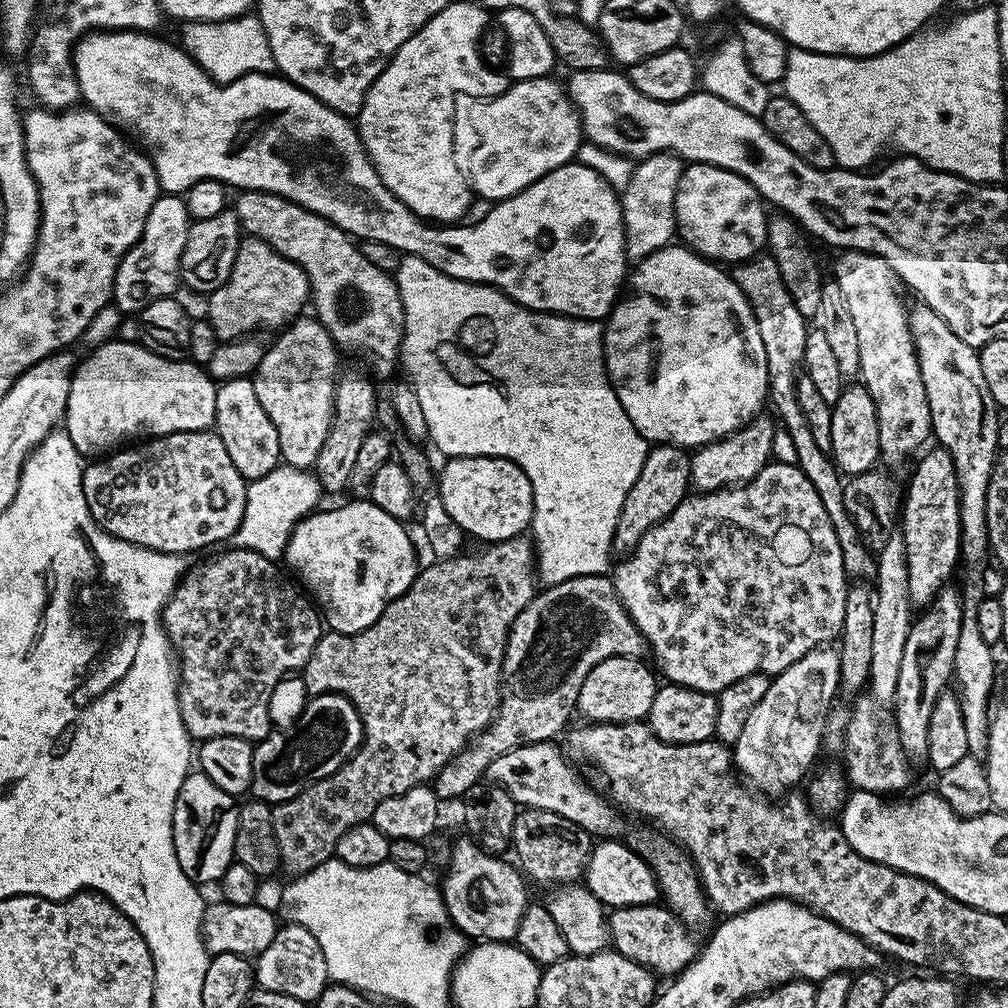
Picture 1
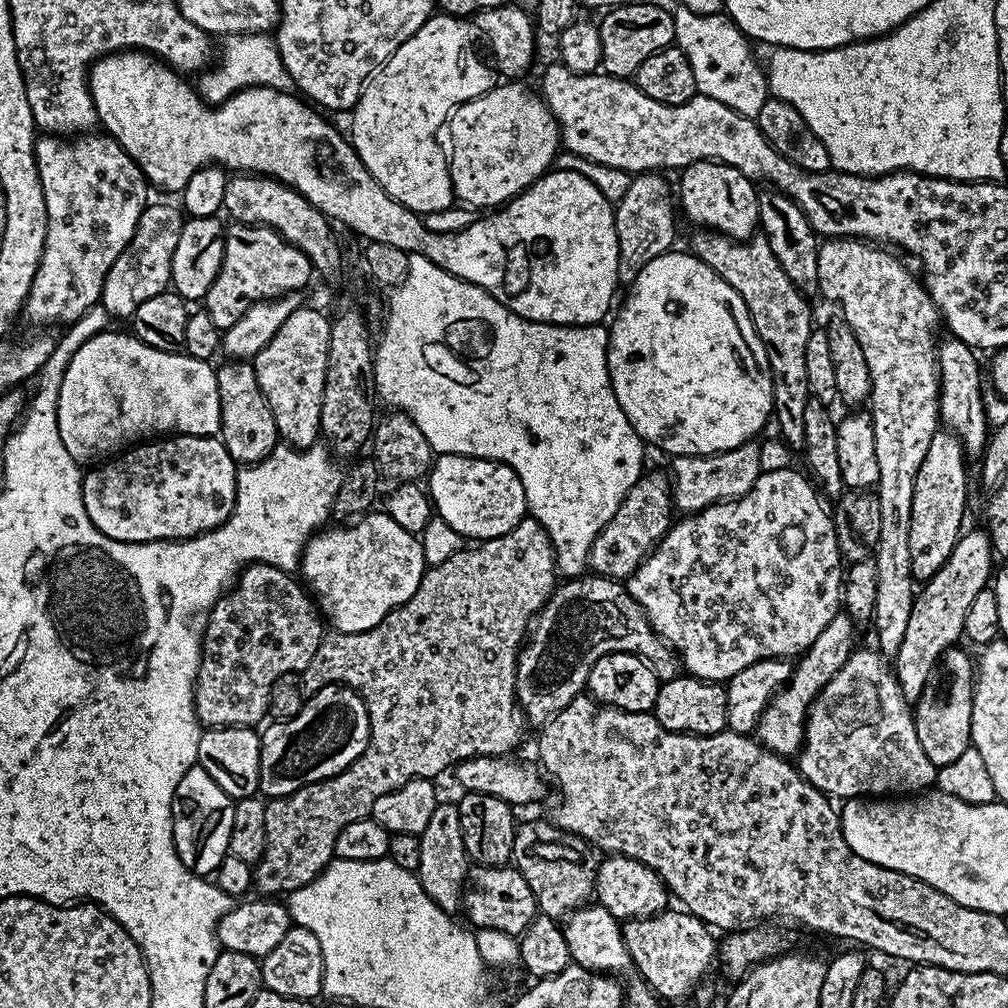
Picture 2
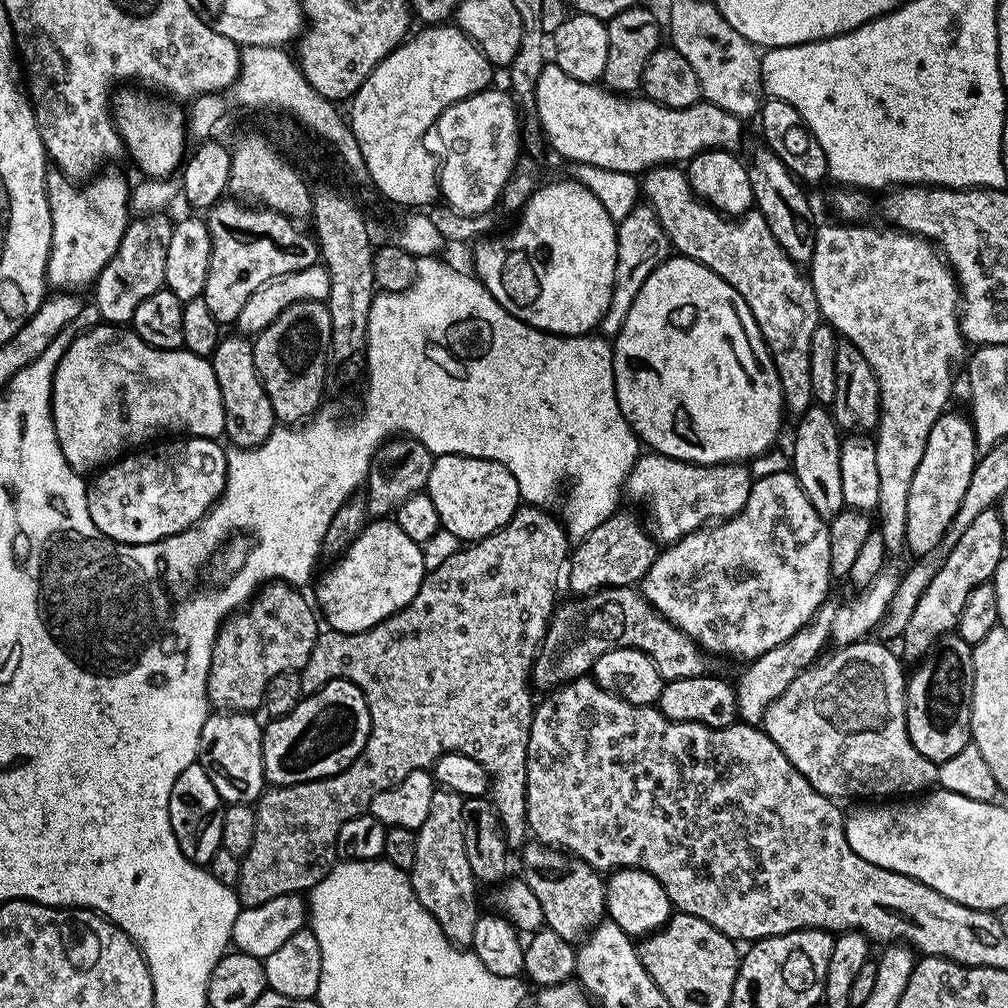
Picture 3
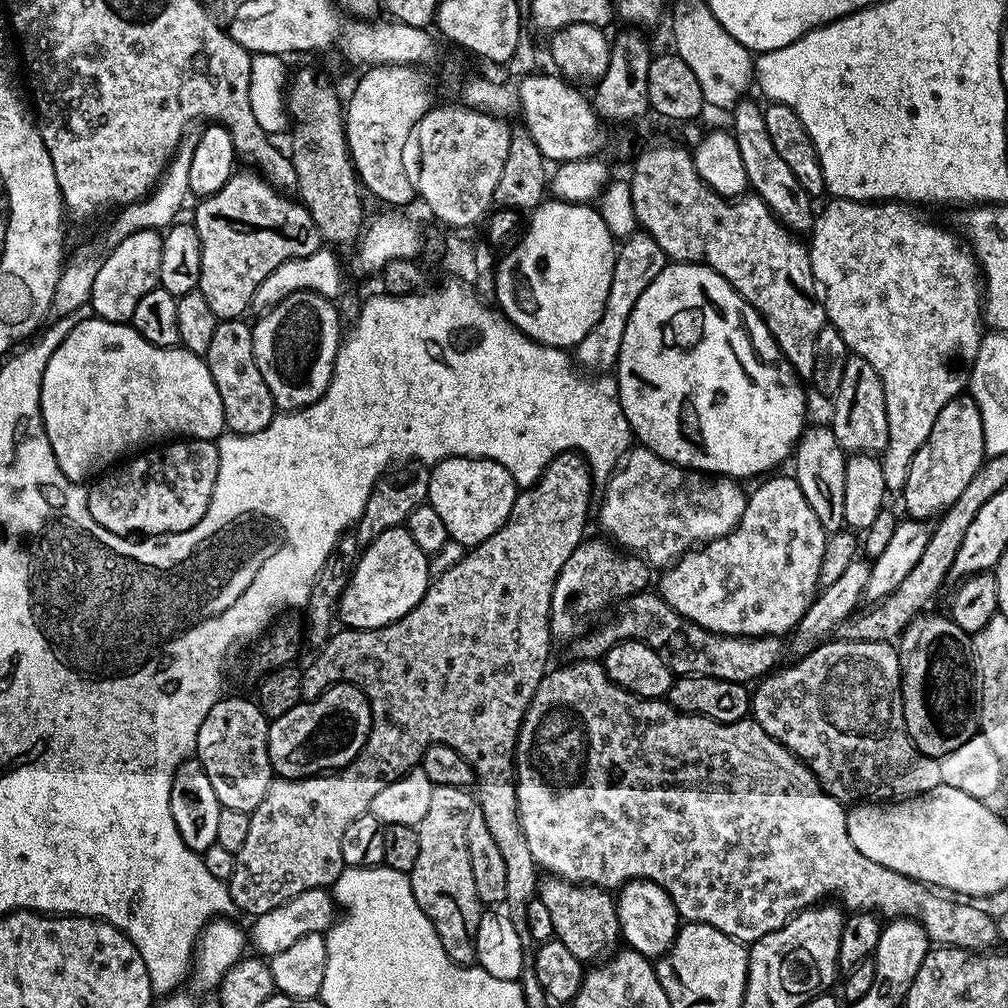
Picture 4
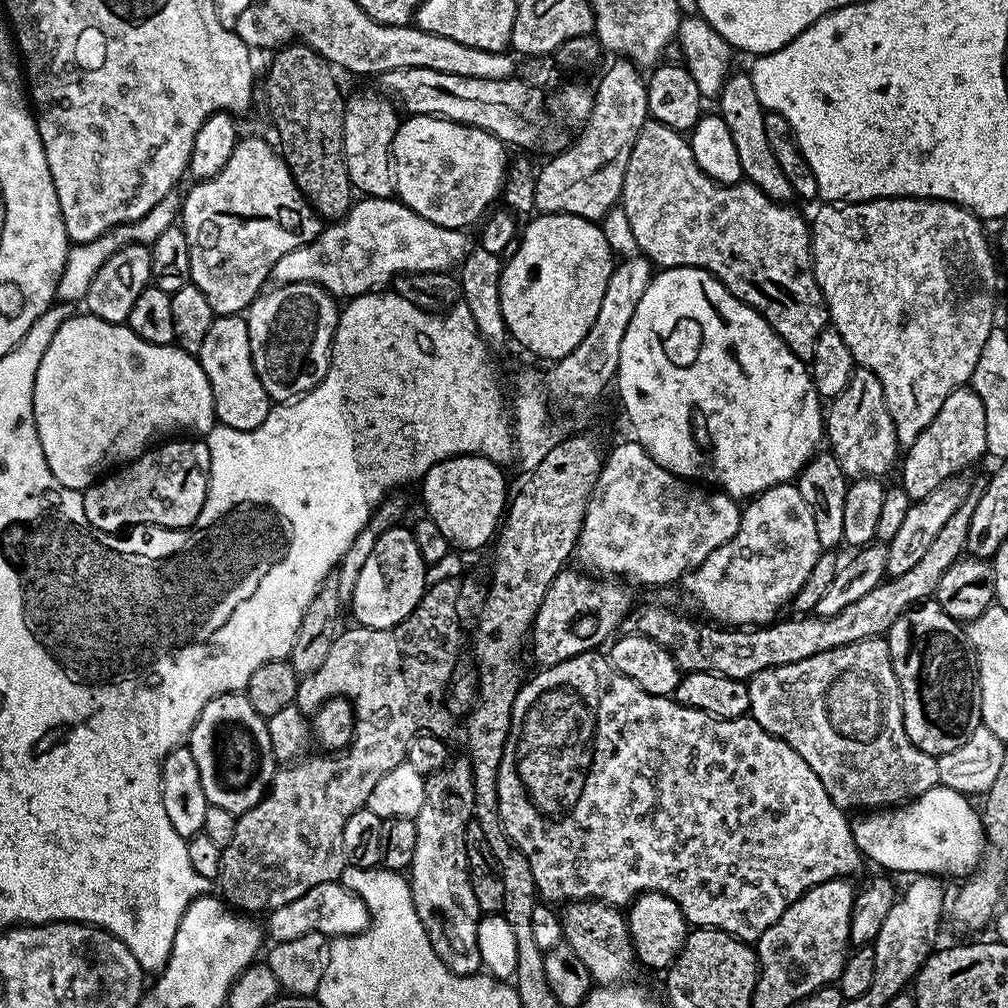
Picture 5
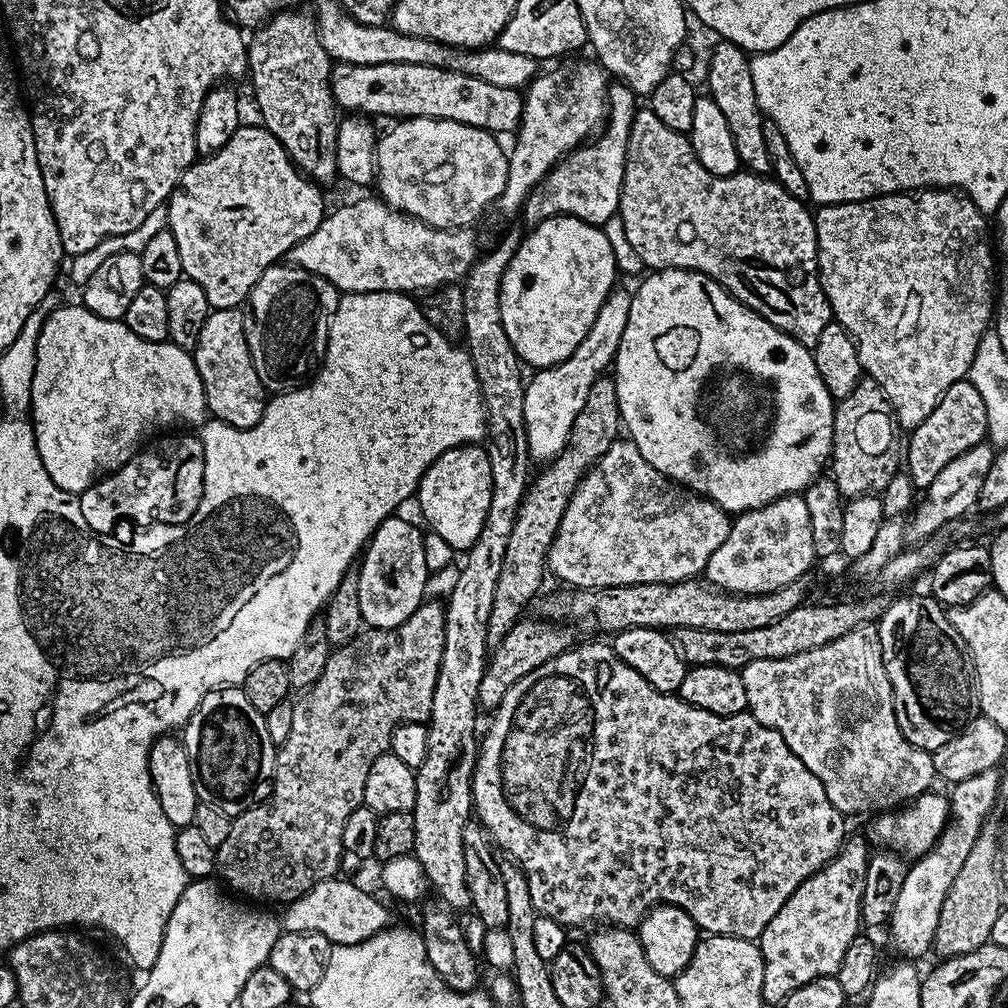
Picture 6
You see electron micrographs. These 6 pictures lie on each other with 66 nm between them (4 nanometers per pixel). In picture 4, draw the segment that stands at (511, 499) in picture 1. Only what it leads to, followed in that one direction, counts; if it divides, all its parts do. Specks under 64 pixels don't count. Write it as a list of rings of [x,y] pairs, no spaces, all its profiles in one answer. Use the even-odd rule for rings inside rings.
[[[451,456],[431,469],[427,503],[431,504],[434,510],[438,510],[438,518],[442,518],[442,523],[446,525],[448,535],[453,541],[465,546],[475,546],[490,538],[490,534],[494,534],[508,521],[517,491],[515,478],[498,462],[482,460],[479,456]]]

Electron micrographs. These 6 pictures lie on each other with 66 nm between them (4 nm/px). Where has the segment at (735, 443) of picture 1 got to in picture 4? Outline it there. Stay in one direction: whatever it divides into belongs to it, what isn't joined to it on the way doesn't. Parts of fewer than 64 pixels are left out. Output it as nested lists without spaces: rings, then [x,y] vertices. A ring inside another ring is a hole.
[[[633,447],[603,485],[604,497],[600,500],[600,524],[605,532],[603,535],[623,551],[639,556],[653,569],[667,569],[685,552],[733,532],[748,505],[749,493],[746,488],[744,492],[744,487],[741,481],[733,480],[730,476],[714,476],[693,472],[691,468],[679,468],[661,456],[656,456],[646,447]]]

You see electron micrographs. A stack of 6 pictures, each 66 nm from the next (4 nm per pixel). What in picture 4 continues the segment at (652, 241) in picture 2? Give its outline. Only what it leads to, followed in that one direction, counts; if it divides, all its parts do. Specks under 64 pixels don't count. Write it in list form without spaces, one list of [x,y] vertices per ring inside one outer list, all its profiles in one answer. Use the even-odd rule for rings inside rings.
[[[637,230],[627,237],[619,245],[614,262],[614,274],[610,278],[610,294],[606,294],[606,306],[602,310],[602,318],[582,338],[582,342],[574,349],[574,360],[581,369],[591,370],[596,374],[604,374],[620,359],[620,347],[622,338],[626,334],[626,322],[634,310],[634,302],[642,298],[642,290],[662,274],[662,270],[668,267],[670,261],[667,254],[654,242],[654,238],[643,230]],[[592,368],[592,369],[588,369]]]

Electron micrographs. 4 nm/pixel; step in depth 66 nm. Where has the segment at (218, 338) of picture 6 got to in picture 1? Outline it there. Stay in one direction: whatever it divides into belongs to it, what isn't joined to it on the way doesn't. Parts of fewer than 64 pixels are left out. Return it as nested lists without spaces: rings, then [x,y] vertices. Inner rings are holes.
[[[249,377],[225,380],[217,387],[214,431],[218,438],[222,438],[222,446],[226,446],[230,462],[234,462],[234,470],[242,474],[244,481],[254,481],[259,476],[270,474],[270,470],[281,467],[278,430],[274,430],[274,422],[270,422],[266,410],[262,410],[258,393],[254,391]]]

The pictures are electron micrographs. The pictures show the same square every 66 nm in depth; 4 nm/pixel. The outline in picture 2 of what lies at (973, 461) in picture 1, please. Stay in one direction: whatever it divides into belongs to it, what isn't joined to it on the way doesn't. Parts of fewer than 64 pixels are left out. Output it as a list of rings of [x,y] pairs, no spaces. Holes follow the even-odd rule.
[[[955,338],[947,339],[939,341],[936,353],[940,364],[940,424],[960,439],[965,457],[979,458],[990,435],[986,395],[980,389],[980,364],[976,361],[977,353],[968,345]]]

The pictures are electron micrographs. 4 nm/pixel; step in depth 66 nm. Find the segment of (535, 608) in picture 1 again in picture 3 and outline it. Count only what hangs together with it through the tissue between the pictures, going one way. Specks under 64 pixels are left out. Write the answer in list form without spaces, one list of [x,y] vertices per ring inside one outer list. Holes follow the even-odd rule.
[[[599,588],[597,592],[577,595],[576,600],[557,603],[552,619],[548,622],[548,629],[540,643],[540,650],[536,653],[536,660],[532,663],[531,683],[537,689],[555,690],[569,680],[579,680],[591,673],[594,662],[602,654],[619,648],[633,648],[642,650],[658,666],[658,674],[663,680],[677,680],[678,678],[694,678],[707,676],[713,671],[713,657],[705,652],[699,644],[694,643],[678,626],[674,626],[657,608],[644,597],[643,591],[631,588]]]

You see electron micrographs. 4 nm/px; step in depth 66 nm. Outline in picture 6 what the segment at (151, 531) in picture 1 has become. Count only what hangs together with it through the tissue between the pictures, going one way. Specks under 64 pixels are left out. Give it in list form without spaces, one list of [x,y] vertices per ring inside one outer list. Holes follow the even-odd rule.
[[[195,435],[180,436],[177,440],[162,441],[157,448],[152,447],[148,446],[137,452],[132,460],[123,464],[118,471],[97,480],[85,492],[79,493],[82,518],[86,518],[86,526],[90,526],[90,530],[108,534],[119,520],[137,520],[138,523],[144,524],[140,526],[148,526],[153,522],[187,524],[201,511],[204,498],[204,447],[199,438]]]

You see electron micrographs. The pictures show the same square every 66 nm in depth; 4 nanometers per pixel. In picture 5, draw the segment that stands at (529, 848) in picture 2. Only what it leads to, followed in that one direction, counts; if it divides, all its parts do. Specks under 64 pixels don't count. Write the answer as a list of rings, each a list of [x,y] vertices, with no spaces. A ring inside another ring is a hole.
[[[580,900],[571,901],[565,905],[565,912],[561,913],[561,924],[563,926],[563,941],[574,950],[574,954],[585,963],[590,971],[593,981],[601,986],[616,986],[629,981],[638,961],[633,950],[632,939],[630,938],[627,917],[617,908],[606,904],[604,901]]]

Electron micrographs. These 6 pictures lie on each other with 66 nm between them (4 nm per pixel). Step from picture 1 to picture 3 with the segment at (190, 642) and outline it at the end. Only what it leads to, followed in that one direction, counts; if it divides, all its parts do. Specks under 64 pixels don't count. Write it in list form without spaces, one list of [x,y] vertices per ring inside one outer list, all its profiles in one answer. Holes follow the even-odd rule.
[[[283,580],[265,582],[256,589],[247,604],[221,623],[214,642],[208,675],[208,703],[213,709],[255,713],[255,708],[259,709],[263,705],[264,691],[270,678],[287,672],[299,672],[306,666],[306,662],[310,662],[310,654],[314,650],[316,637],[322,631],[322,624],[313,601],[309,597],[308,601],[300,592],[303,591],[299,587],[286,584]]]

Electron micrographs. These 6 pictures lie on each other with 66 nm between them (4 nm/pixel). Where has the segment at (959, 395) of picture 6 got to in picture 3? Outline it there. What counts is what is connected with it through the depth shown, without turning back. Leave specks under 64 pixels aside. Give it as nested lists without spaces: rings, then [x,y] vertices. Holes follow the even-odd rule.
[[[945,411],[930,426],[930,438],[910,482],[910,498],[906,498],[906,548],[916,558],[939,549],[954,514],[958,514],[958,506],[962,506],[962,494],[970,486],[970,474],[974,474],[978,459],[976,430],[971,419],[952,411]]]

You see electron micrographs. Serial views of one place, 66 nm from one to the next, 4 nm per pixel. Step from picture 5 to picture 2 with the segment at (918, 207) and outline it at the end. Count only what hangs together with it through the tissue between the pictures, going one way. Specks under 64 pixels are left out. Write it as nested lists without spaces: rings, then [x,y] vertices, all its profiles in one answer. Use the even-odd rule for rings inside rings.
[[[859,238],[825,239],[818,254],[818,292],[844,311],[843,323],[854,330],[854,338],[858,338],[858,346],[862,346],[862,354],[866,354],[866,366],[870,366],[870,415],[878,454],[878,483],[874,486],[874,495],[879,499],[880,510],[880,537],[874,549],[878,570],[874,625],[876,640],[880,643],[879,651],[885,657],[892,658],[898,646],[902,646],[914,599],[914,577],[910,566],[910,510],[914,510],[914,482],[918,478],[918,466],[922,466],[922,458],[926,458],[926,450],[930,450],[930,442],[940,424],[940,364],[936,360],[936,327],[941,327],[942,317],[921,277],[917,273],[915,276],[899,260],[899,255],[891,256],[887,250],[887,247]]]

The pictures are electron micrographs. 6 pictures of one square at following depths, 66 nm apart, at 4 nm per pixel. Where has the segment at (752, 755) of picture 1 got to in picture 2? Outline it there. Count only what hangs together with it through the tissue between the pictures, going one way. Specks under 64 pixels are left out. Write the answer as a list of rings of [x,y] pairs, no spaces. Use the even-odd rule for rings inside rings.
[[[838,614],[799,657],[801,660],[795,663],[788,683],[773,696],[756,725],[755,735],[769,752],[785,758],[795,757],[799,753],[804,743],[804,725],[808,723],[808,712],[812,709],[812,703],[816,701],[816,696],[826,686],[826,682],[830,682],[830,678],[834,678],[834,674],[842,670],[842,666],[852,657],[852,643],[856,640],[855,627],[857,625],[851,616]]]

